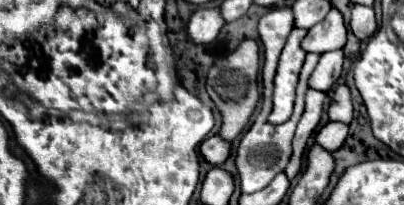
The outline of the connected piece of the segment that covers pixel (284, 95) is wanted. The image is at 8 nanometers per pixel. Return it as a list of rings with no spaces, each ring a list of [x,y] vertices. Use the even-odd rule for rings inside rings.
[[[295,27],[283,47],[277,75],[275,75],[275,89],[273,89],[273,111],[269,115],[271,123],[285,123],[293,113],[295,103],[295,87],[299,81],[299,73],[305,61],[305,51],[301,49],[301,41],[307,35],[305,29]]]

